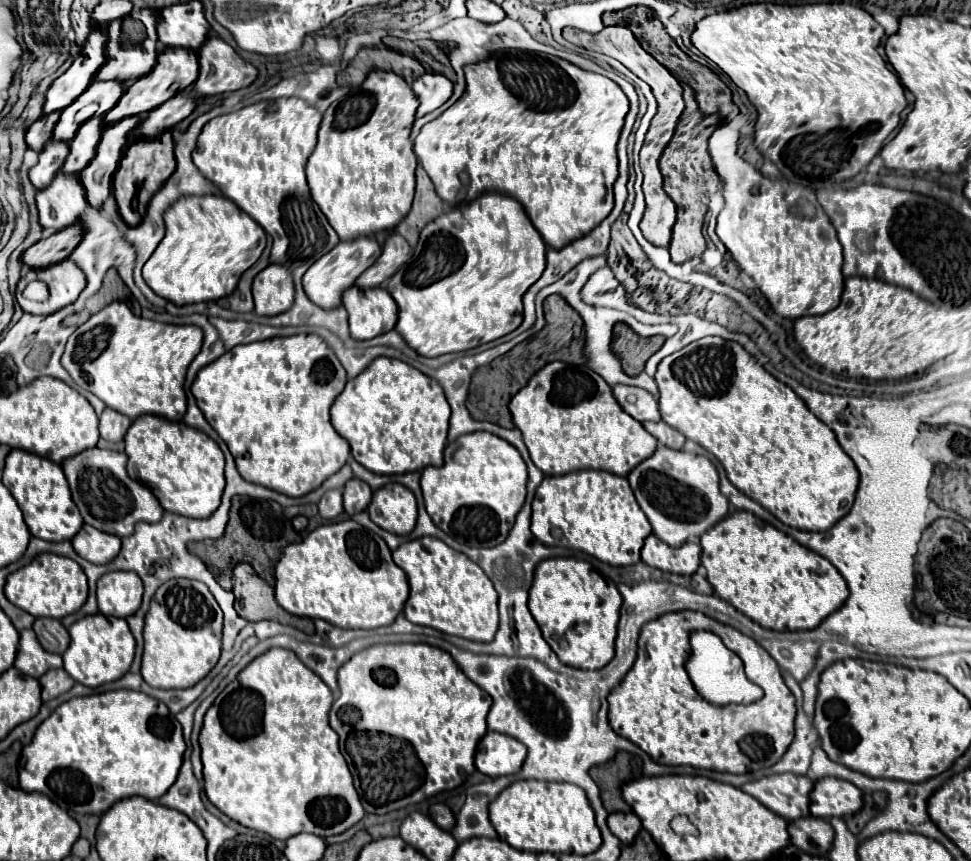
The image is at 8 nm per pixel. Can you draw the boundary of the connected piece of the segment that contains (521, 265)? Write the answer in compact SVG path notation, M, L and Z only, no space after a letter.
M485 193L471 203L455 207L421 231L413 257L387 283L387 291L399 305L395 329L399 329L409 347L423 357L469 351L515 331L523 317L521 297L545 269L545 251L547 245L543 237L531 225L519 201L509 195Z

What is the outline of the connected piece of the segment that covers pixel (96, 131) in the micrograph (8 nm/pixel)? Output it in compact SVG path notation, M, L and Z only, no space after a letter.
M91 117L89 121L85 121L79 127L75 139L69 143L71 151L69 151L69 157L61 171L65 171L65 173L83 171L89 165L89 161L95 157L95 149L101 139L103 127L105 127L103 117Z

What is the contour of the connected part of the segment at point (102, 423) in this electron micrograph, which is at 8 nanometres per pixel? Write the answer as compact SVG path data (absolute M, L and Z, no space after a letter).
M105 409L103 415L99 417L99 431L105 441L113 441L113 443L123 441L129 425L131 425L131 419L113 409Z

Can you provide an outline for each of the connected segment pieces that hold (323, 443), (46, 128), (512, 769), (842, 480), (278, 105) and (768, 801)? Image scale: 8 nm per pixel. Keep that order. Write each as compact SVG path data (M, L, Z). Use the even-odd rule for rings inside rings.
M293 335L255 341L227 351L197 373L191 393L209 425L227 443L245 481L275 489L287 497L303 497L337 473L349 459L347 441L329 421L329 407L345 383L345 367L339 365L339 359L319 335Z
M61 111L43 115L43 117L39 117L39 119L27 129L25 141L27 141L27 145L29 145L33 151L41 151L41 149L45 147L45 143L53 137L53 127L55 127L55 123L59 121L59 113L61 113Z
M487 731L481 739L475 755L475 765L481 773L489 777L501 777L519 773L523 761L527 757L527 747L513 739L511 735L503 735L497 731Z
M721 337L699 339L665 357L657 367L655 381L659 385L661 419L715 455L725 467L729 481L781 523L801 531L827 531L851 511L859 483L855 463L843 453L827 425L787 385L757 365L739 343Z
M297 97L261 101L211 119L199 135L193 163L205 179L215 183L253 220L269 217L269 211L285 211L283 197L277 195L297 195L299 209L305 199L303 209L307 211L313 201L305 179L305 163L315 149L319 123L321 113Z
M769 775L759 781L751 781L741 789L787 821L809 815L809 793L813 789L813 781L807 775Z

